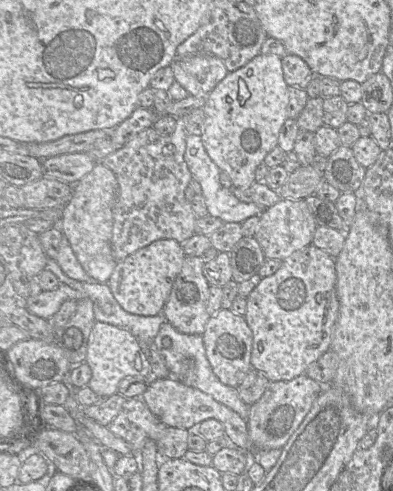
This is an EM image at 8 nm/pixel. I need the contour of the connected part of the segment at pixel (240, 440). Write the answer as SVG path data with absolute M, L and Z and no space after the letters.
M170 376L165 379L150 379L142 399L150 411L168 427L195 430L201 422L207 419L218 420L224 426L225 435L238 449L248 453L250 460L256 457L256 452L251 449L247 422L238 413L217 402L212 396Z

